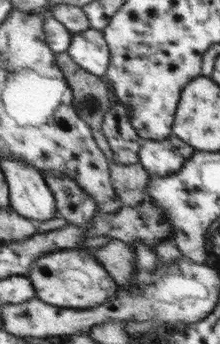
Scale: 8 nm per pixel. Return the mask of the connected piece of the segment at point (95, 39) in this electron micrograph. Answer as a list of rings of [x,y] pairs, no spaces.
[[[88,29],[74,34],[70,54],[82,68],[98,76],[107,76],[113,66],[113,52],[105,30]]]

